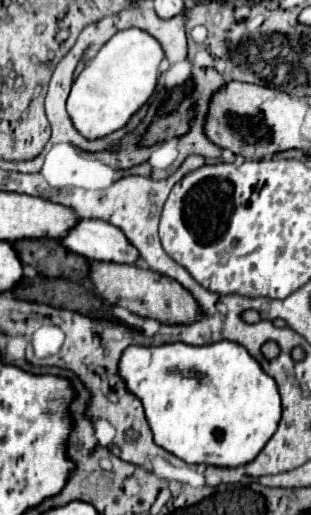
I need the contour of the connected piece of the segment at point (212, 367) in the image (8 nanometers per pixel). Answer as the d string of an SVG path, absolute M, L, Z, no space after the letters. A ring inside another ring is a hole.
M221 340L209 346L161 344L129 346L119 360L119 376L145 408L145 418L153 432L153 442L187 464L207 464L217 468L237 468L255 460L261 448L277 430L281 420L281 398L275 380L265 374L255 358L237 342Z

